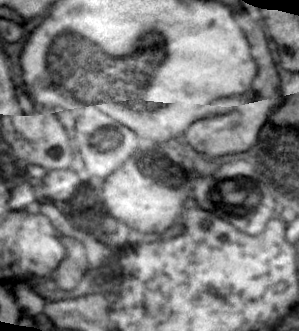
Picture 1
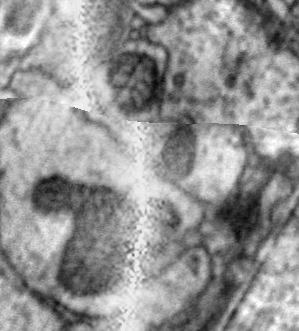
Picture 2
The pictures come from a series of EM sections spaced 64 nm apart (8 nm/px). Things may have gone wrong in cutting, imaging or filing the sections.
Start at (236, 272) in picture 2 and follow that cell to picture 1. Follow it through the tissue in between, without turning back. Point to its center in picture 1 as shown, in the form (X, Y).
(21, 198)

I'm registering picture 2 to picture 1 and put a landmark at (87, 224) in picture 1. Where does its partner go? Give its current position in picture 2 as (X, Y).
(253, 211)

